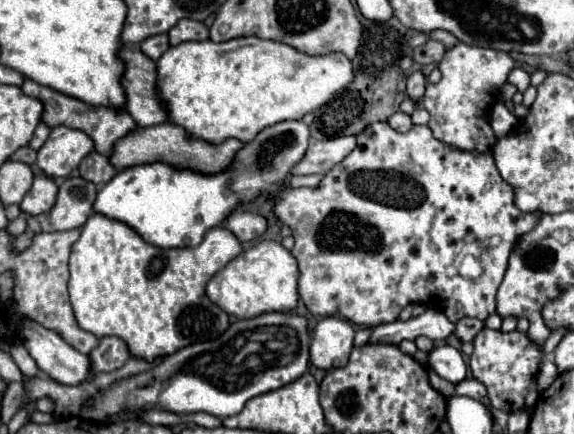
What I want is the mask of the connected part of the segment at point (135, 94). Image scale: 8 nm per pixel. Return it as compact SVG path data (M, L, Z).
M122 45L118 57L124 63L122 87L126 93L124 109L140 127L152 127L166 123L168 115L156 97L156 65L152 59L142 55L138 47Z

